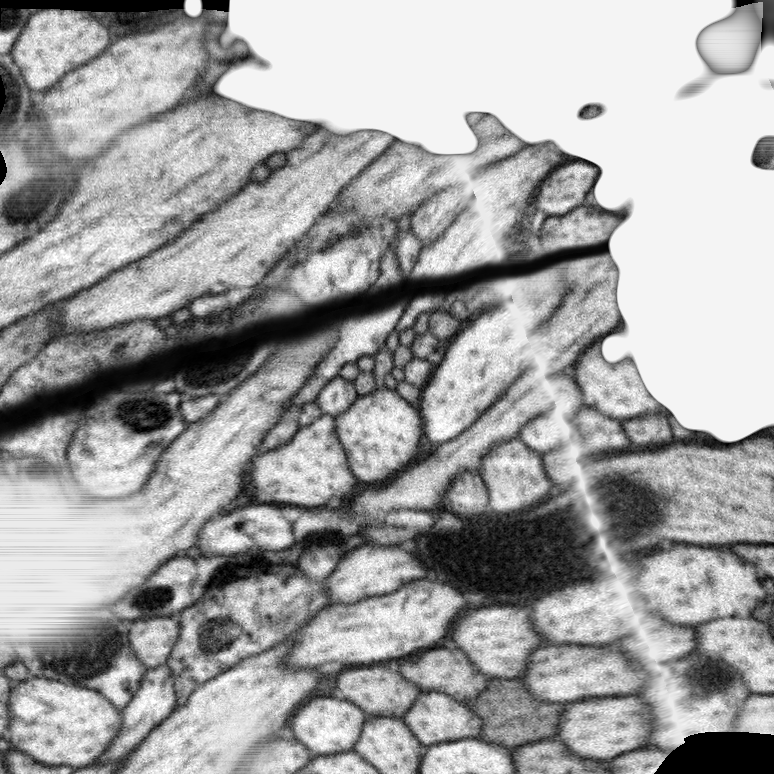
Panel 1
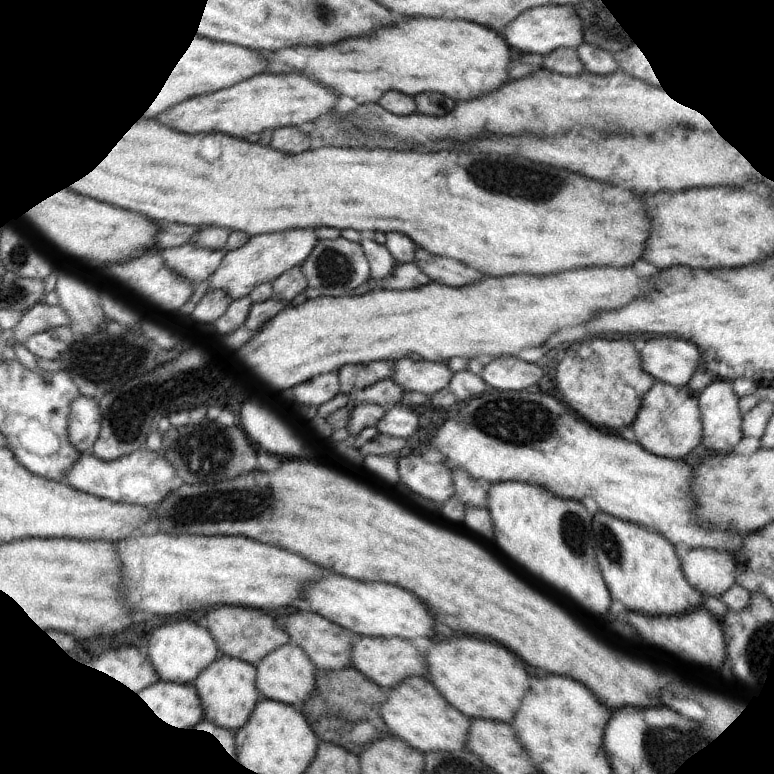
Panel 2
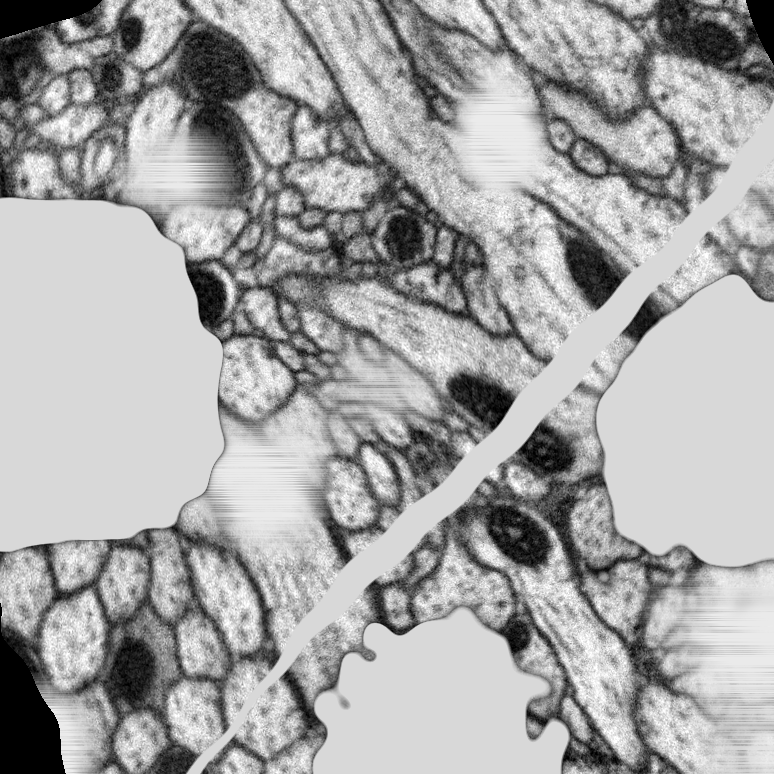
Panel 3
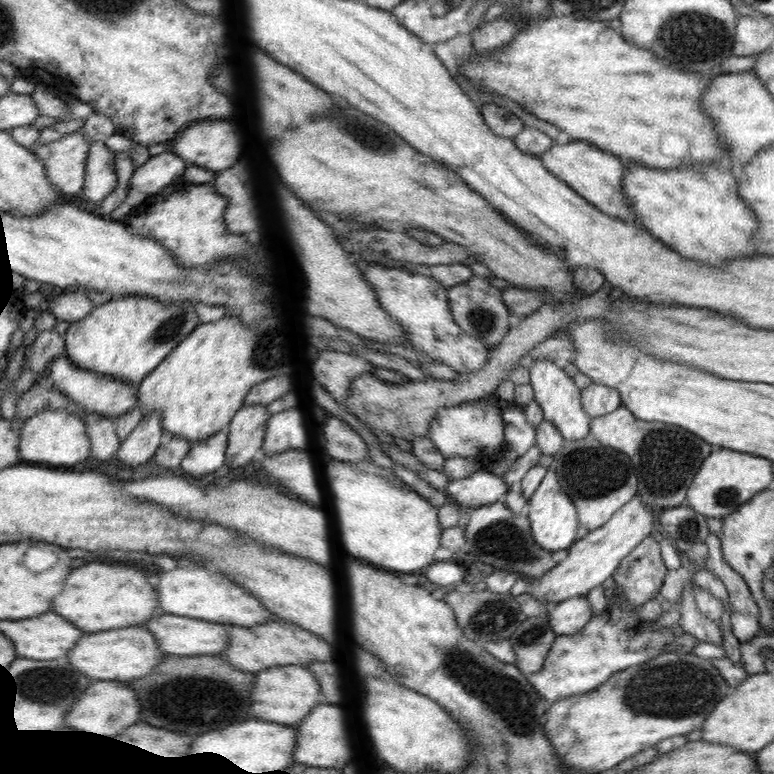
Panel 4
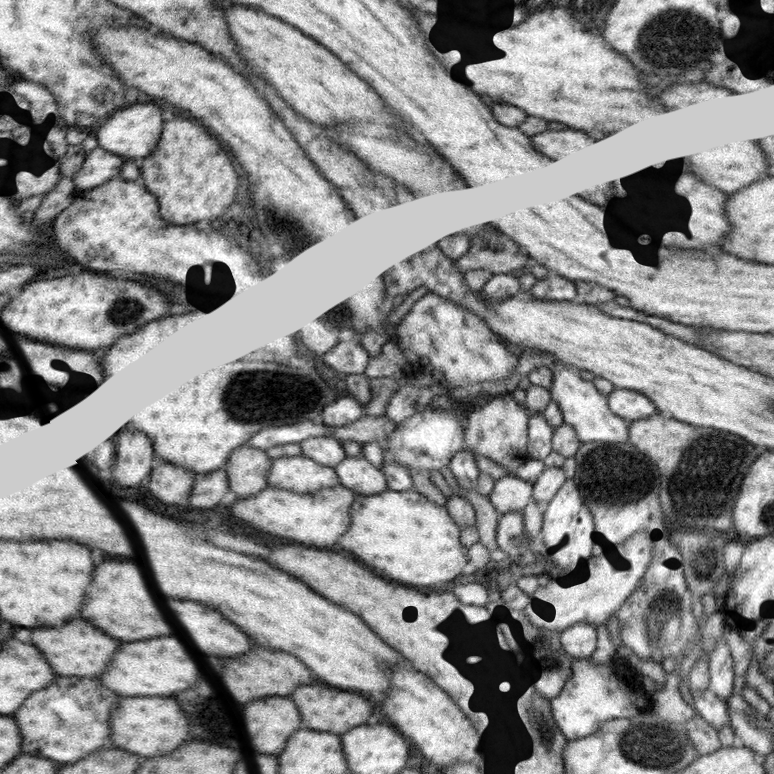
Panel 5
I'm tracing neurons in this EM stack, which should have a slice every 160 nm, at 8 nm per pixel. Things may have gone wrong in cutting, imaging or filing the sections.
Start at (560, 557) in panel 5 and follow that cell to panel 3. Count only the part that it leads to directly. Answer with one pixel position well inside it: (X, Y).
(193, 233)

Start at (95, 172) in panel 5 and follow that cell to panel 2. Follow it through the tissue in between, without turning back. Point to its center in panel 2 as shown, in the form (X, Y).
(721, 419)

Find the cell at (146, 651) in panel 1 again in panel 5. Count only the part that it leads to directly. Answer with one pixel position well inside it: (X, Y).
(582, 641)

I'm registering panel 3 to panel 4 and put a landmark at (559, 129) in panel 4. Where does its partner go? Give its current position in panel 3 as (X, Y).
(564, 106)

